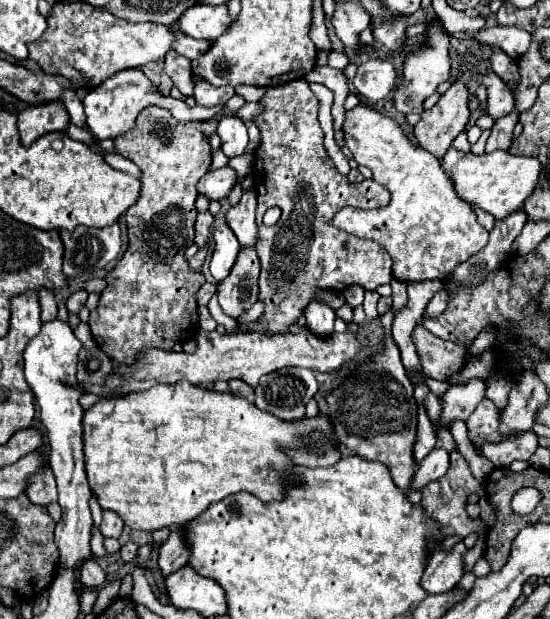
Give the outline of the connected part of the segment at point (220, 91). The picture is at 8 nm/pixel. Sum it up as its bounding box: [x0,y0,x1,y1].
[194,80,234,106]

